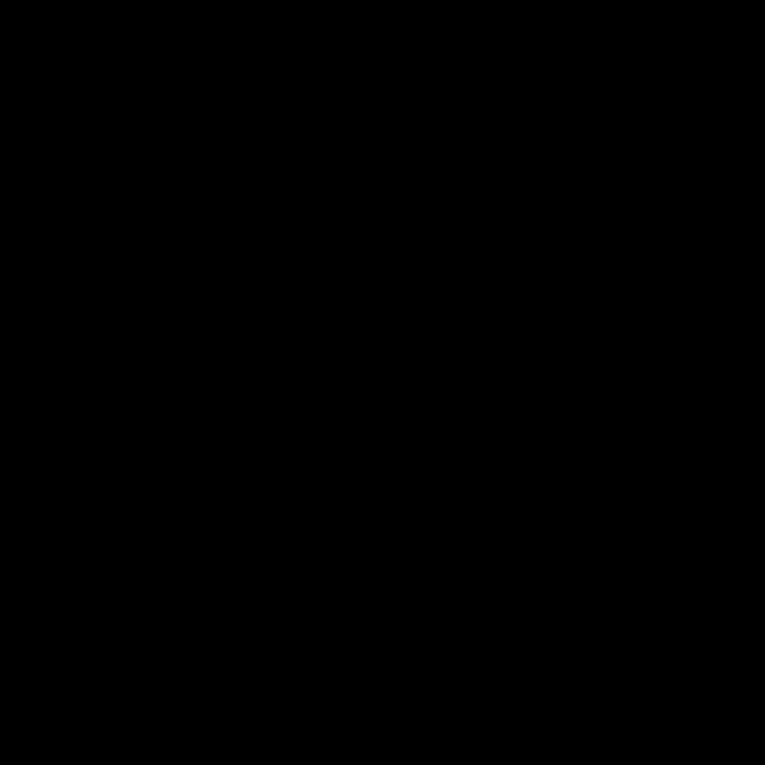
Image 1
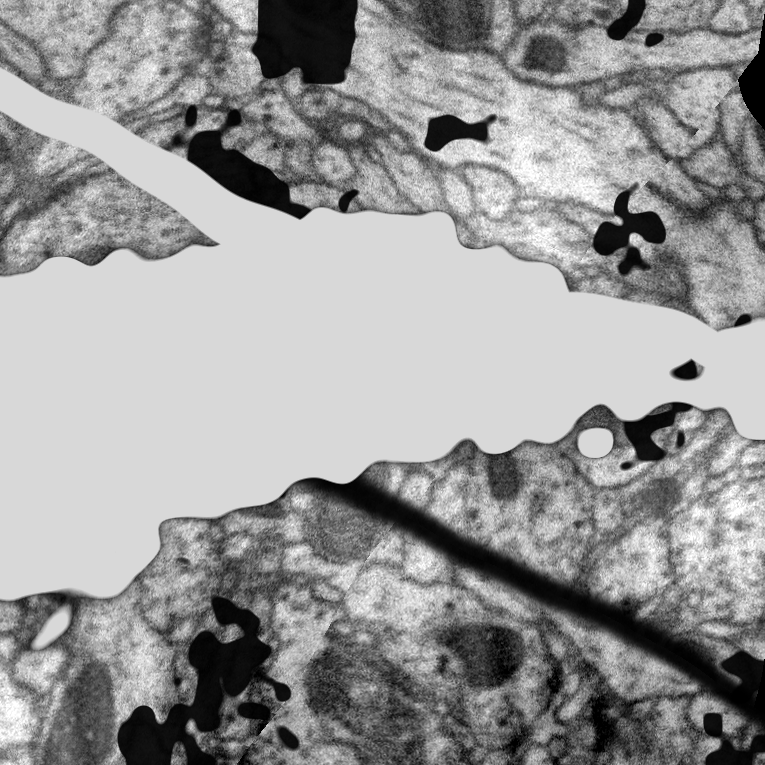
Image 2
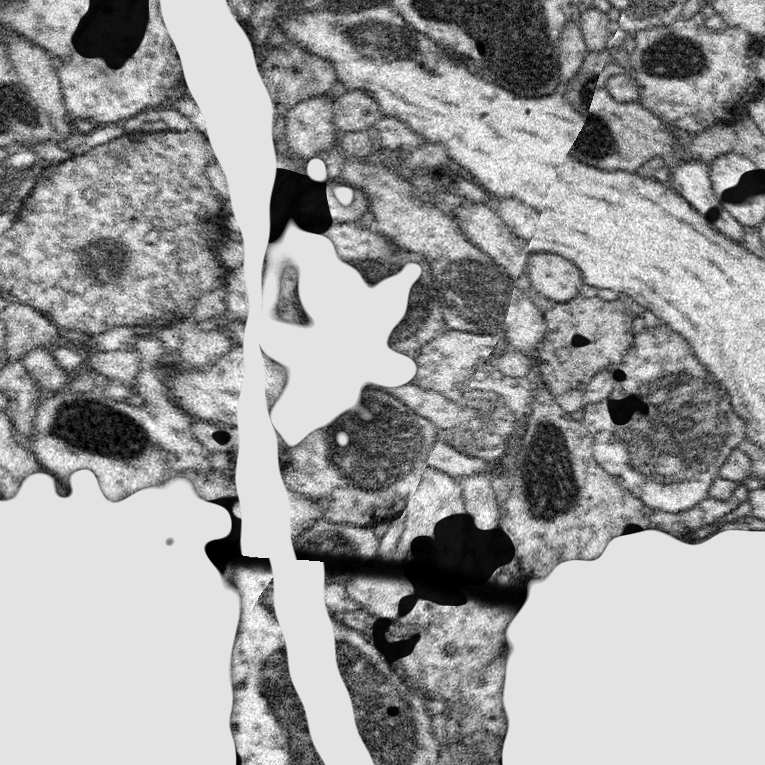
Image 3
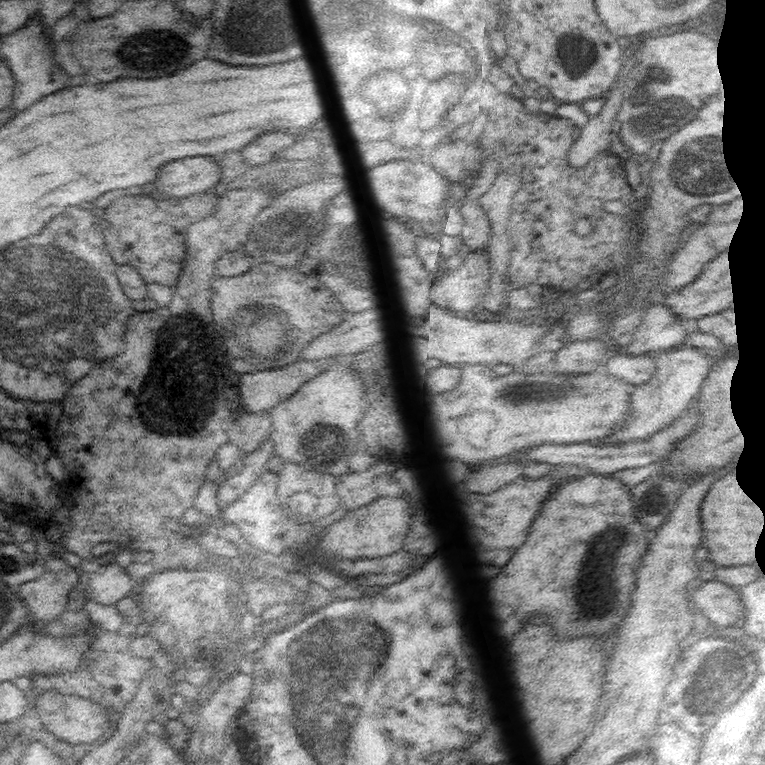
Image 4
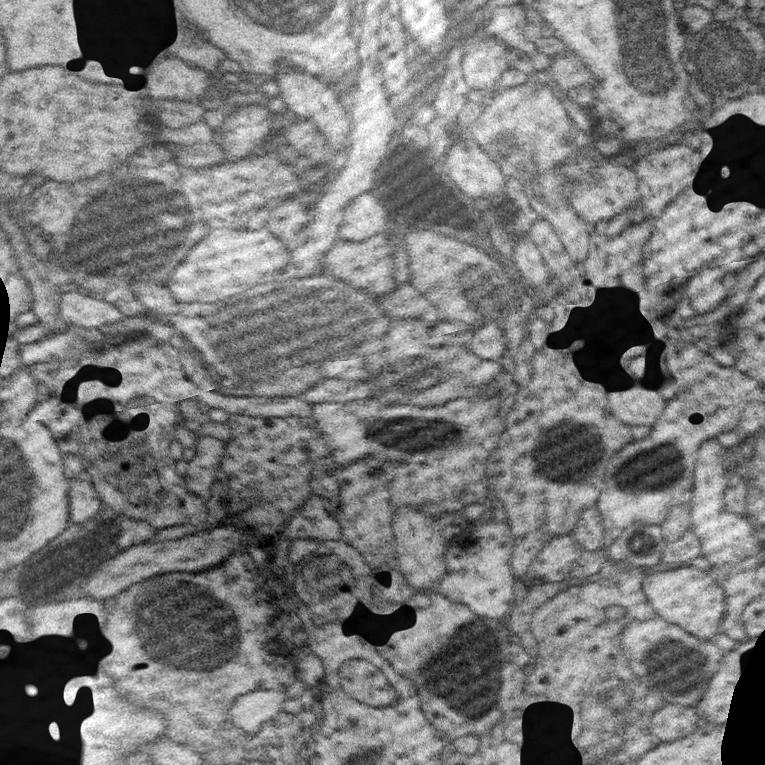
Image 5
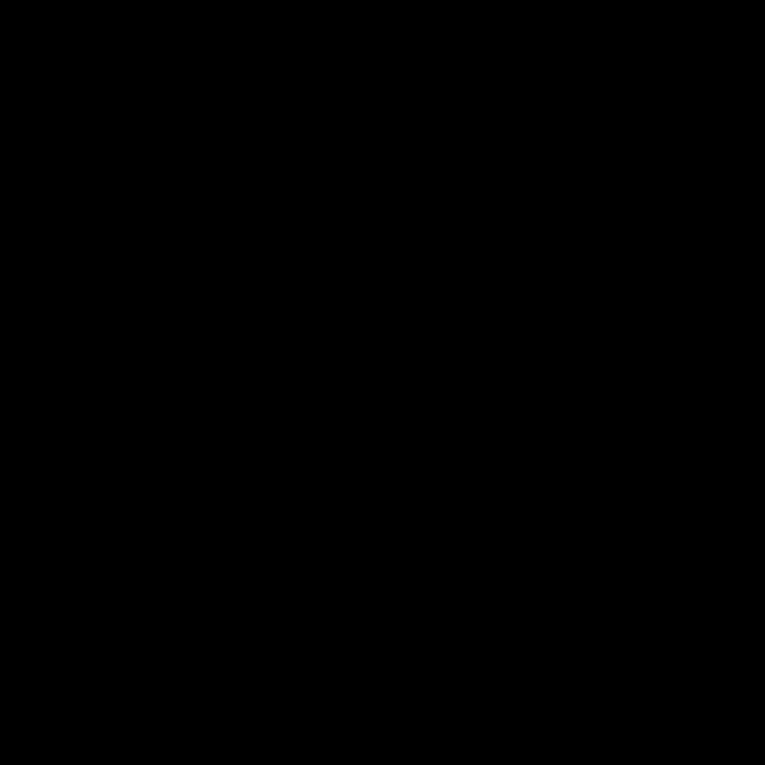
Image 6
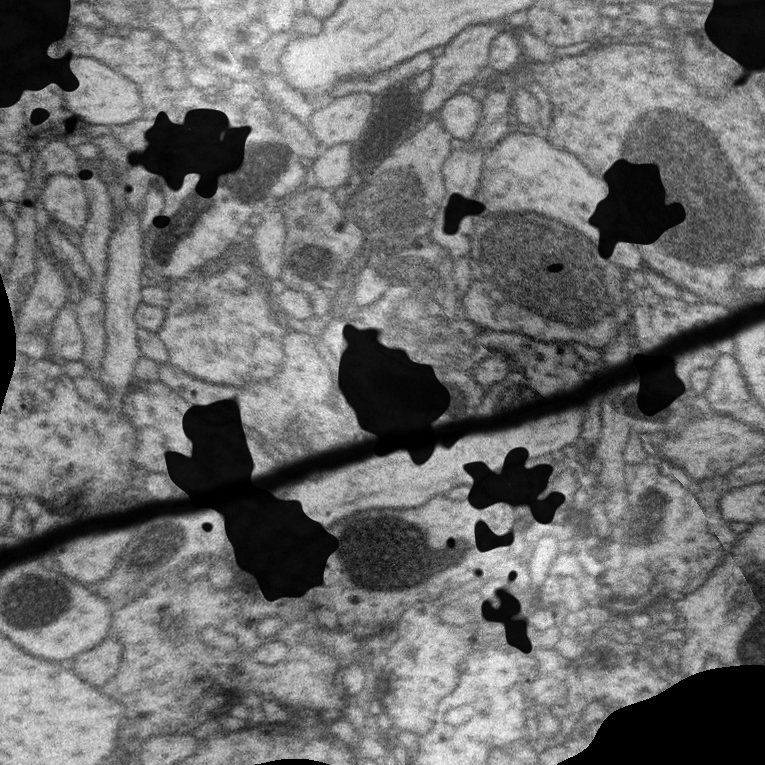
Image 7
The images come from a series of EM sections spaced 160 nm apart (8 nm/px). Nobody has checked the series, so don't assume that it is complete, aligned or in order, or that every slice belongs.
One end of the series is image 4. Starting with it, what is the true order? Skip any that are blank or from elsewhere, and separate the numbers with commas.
4, 3, 2, 7, 5

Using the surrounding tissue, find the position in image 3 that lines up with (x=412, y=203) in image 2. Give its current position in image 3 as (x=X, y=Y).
(x=465, y=249)

